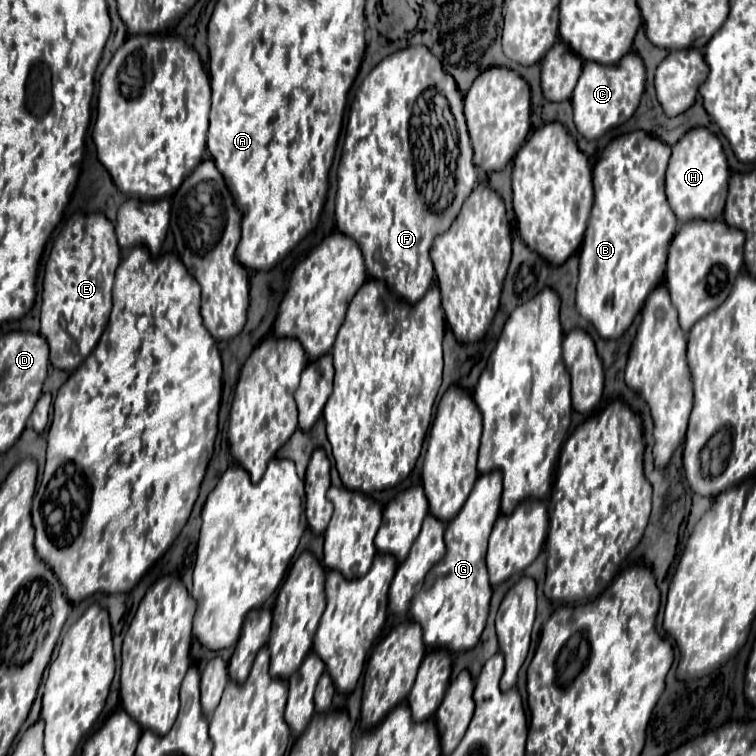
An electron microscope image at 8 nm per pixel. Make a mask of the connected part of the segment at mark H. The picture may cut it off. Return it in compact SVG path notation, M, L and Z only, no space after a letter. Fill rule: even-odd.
M697 127L697 129L691 129L675 147L673 147L673 155L671 155L671 161L669 161L669 167L667 167L667 199L669 199L669 205L673 209L673 213L677 215L677 219L681 223L687 223L687 221L693 221L693 219L717 219L717 213L713 211L713 199L717 195L721 195L725 191L727 195L727 185L729 185L729 165L727 165L727 157L725 157L725 151L723 151L723 145L721 141L707 129L703 127Z

